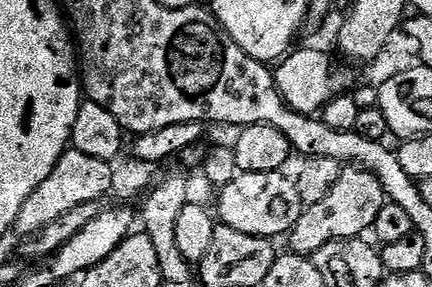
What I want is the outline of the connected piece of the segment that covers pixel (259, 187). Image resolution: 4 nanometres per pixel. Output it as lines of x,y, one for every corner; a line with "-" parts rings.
284,171
241,172
235,182
220,189
218,196
221,197
217,200
217,208
215,207
220,223
235,230
243,230
243,234
266,238
284,237
292,232
299,222
303,205
296,179
292,175
285,175

